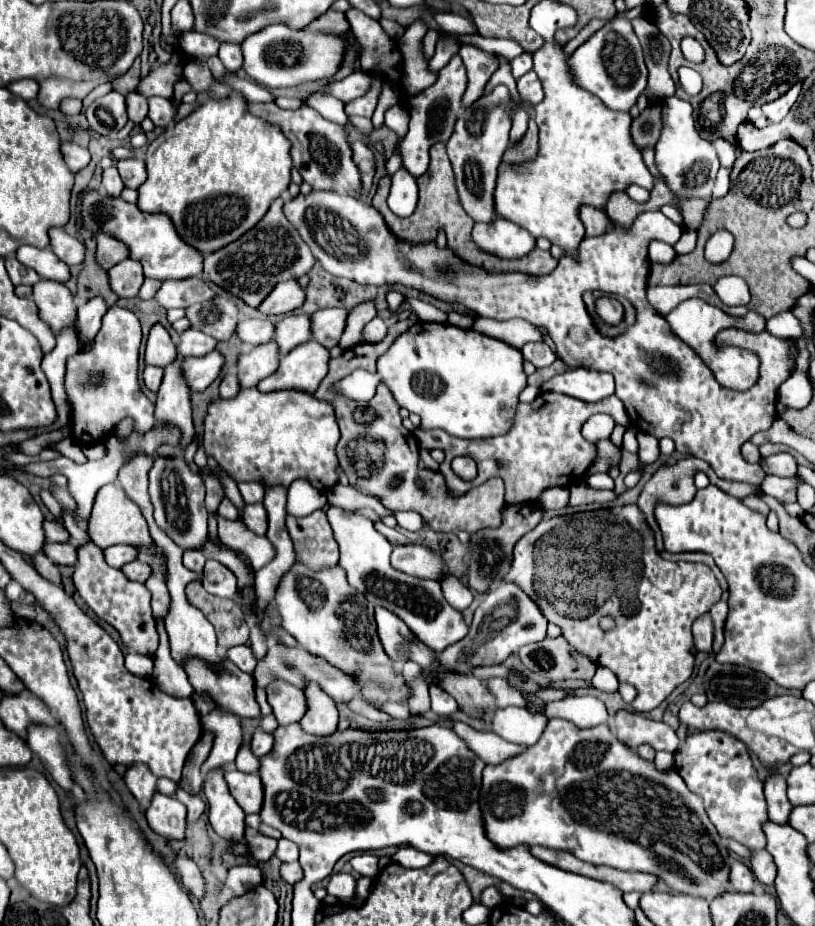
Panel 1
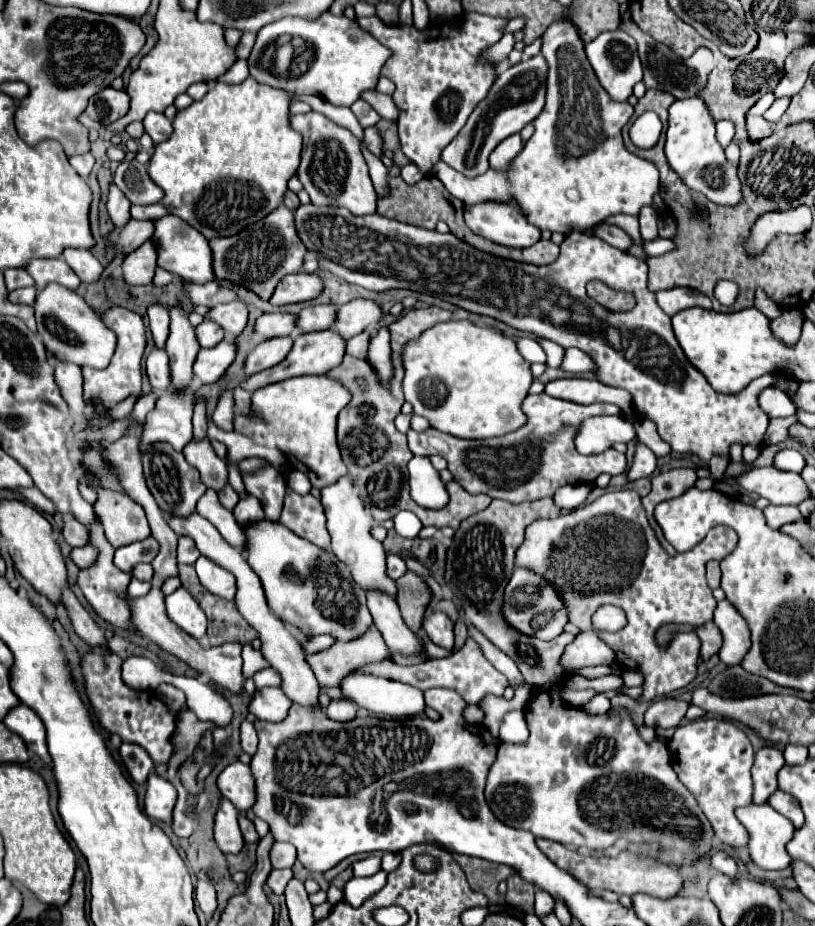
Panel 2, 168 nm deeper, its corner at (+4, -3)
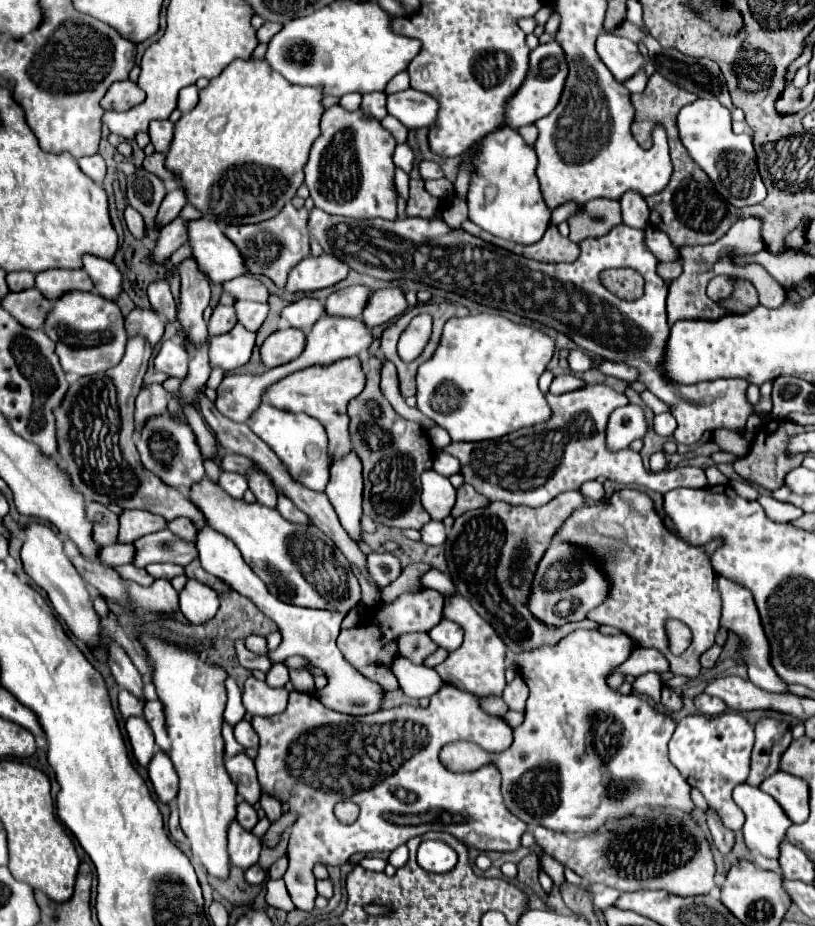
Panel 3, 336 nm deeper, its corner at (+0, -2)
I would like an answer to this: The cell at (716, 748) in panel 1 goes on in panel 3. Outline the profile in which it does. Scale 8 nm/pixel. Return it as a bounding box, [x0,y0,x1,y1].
[668,712,754,832]

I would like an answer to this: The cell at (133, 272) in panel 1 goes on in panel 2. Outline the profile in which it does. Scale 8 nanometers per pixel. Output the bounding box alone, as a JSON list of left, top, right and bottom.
[122,239,156,285]

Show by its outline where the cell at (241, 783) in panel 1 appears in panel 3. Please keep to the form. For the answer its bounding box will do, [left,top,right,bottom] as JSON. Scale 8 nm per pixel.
[226,754,262,804]

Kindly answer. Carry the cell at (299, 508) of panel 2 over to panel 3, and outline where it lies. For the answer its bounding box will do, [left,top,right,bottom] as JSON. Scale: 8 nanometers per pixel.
[278,496,310,524]

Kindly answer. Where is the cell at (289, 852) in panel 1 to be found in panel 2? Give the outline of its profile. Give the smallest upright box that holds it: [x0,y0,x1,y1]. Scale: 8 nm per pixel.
[270,843,296,869]

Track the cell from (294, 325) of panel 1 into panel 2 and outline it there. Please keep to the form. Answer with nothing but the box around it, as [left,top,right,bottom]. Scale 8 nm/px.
[296,305,336,333]

